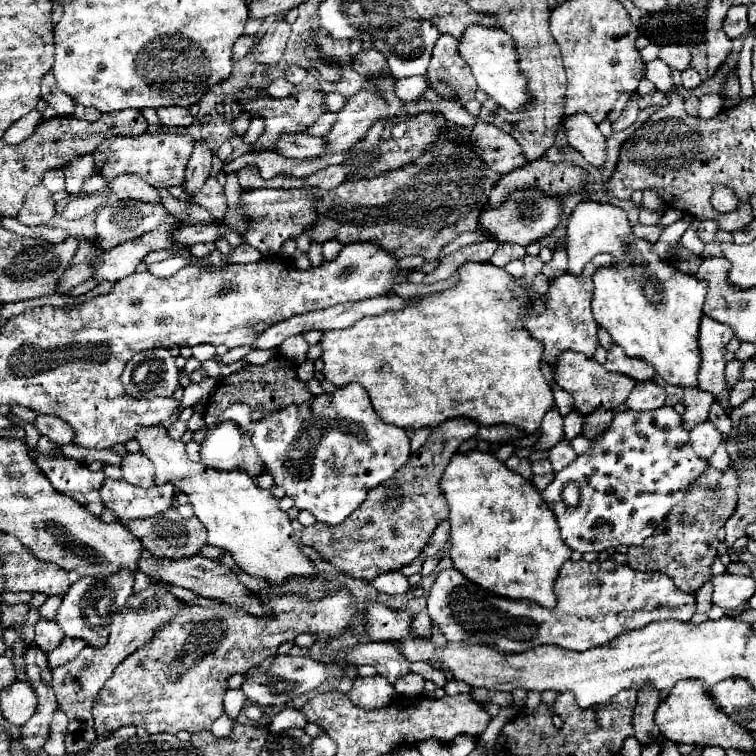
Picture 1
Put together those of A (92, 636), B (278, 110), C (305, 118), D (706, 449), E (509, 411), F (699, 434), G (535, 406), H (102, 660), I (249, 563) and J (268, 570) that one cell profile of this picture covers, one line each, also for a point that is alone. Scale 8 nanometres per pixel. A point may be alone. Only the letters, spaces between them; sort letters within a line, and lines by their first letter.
A
B C
D F
E G
H
I J

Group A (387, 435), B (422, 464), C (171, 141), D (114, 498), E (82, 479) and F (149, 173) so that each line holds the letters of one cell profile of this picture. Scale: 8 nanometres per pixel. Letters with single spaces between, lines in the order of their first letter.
A
B
C F
D
E

